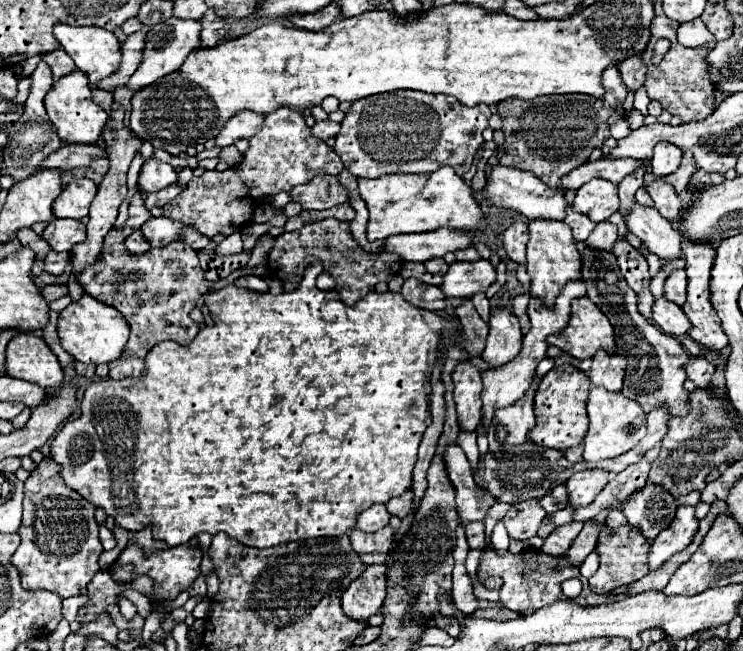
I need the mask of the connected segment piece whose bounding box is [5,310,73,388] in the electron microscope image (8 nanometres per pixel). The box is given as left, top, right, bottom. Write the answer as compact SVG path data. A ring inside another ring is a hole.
M49 312L49 322L45 324L43 328L43 338L35 336L33 332L21 332L17 334L9 344L7 344L7 362L5 362L5 370L9 376L13 378L19 378L19 380L25 380L25 382L33 382L33 384L39 384L41 388L57 388L61 382L63 382L63 370L61 370L61 364L63 366L69 366L73 364L73 356L69 356L61 344L59 344L59 338L57 338L57 312Z

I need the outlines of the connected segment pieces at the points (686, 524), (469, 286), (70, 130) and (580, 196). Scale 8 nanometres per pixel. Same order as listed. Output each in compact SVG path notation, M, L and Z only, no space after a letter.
M687 504L679 506L673 522L665 530L661 530L661 534L651 544L649 570L653 572L661 568L665 560L681 552L683 548L687 548L693 542L697 526L699 526L699 520L695 518L695 506L687 506Z
M489 260L477 262L453 262L443 276L441 290L445 296L471 298L477 292L485 292L497 278L495 266Z
M75 68L67 76L59 78L51 86L51 90L45 96L45 110L51 118L51 122L55 124L59 138L69 144L73 144L73 142L75 144L95 144L97 138L103 134L105 122L107 122L107 112L99 104L93 102L89 80L85 80L85 72L81 72L79 68Z
M595 178L581 186L575 194L573 210L587 214L593 222L607 220L613 212L619 210L619 196L617 186L611 182L605 182L601 178Z

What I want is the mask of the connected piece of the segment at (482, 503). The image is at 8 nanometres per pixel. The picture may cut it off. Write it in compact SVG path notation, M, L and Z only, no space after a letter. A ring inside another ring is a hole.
M449 444L449 448L445 448L443 460L445 460L445 472L455 488L457 514L461 516L463 524L473 520L483 520L487 510L493 506L493 496L489 496L489 492L481 490L475 484L465 452L457 444Z

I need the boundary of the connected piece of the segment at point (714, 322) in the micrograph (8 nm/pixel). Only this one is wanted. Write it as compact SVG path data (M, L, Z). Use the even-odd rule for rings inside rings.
M683 240L683 256L685 256L685 272L687 272L687 278L689 278L689 286L687 286L687 302L683 306L683 312L689 316L691 320L691 330L687 332L697 344L705 346L707 350L721 350L727 346L727 336L721 328L721 322L719 322L719 316L709 300L709 272L711 272L711 266L713 266L713 260L715 260L715 250L711 244L705 244L705 242L691 242L691 240Z

